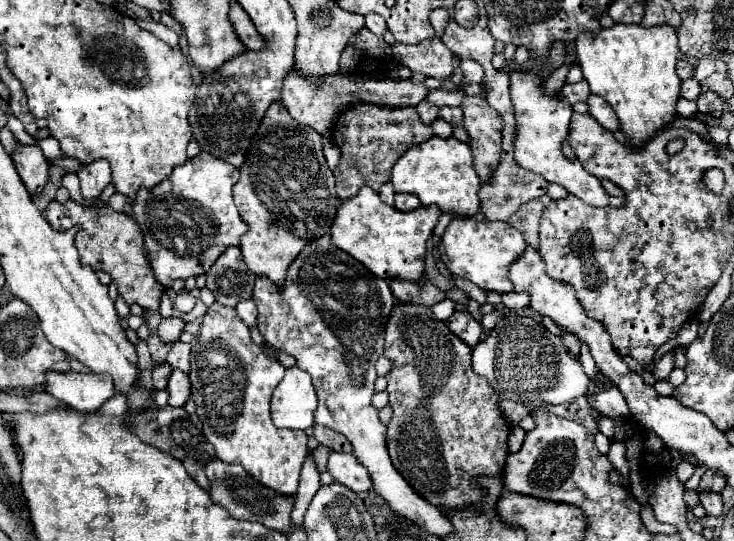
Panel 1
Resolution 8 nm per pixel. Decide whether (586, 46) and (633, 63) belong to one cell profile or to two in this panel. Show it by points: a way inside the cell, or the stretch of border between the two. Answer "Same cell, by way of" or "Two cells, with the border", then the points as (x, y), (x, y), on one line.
Same cell, by way of (600, 60), (629, 73)

